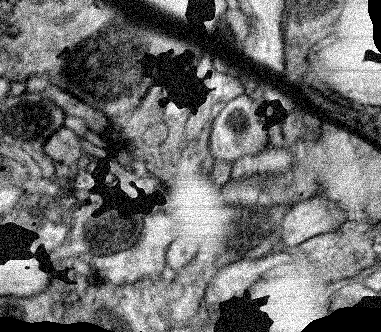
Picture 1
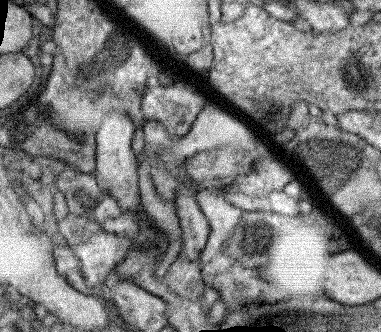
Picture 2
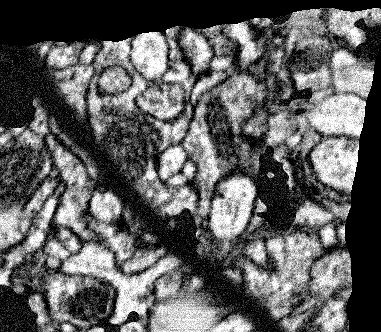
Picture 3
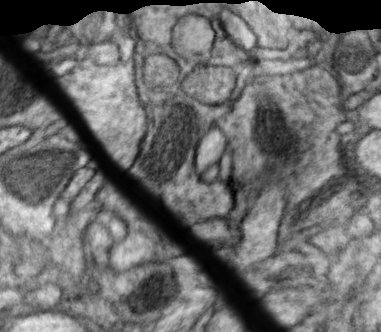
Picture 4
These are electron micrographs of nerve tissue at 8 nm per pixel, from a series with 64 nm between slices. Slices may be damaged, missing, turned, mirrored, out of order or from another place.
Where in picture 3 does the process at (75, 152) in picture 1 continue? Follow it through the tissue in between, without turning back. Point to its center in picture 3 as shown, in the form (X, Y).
(46, 189)

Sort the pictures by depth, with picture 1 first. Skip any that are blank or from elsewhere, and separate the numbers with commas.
1, 3, 4, 2

